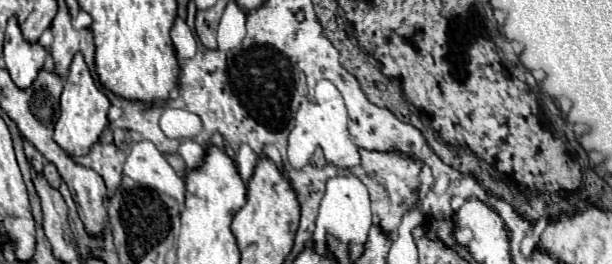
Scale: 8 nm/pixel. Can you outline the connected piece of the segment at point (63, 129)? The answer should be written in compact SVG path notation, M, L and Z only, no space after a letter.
M76 54L70 64L70 74L64 84L62 96L60 96L60 116L54 124L54 140L62 150L66 150L70 156L84 156L90 152L92 144L98 142L102 130L108 126L108 98L96 88L94 78L90 76L88 66L84 64L82 54Z

